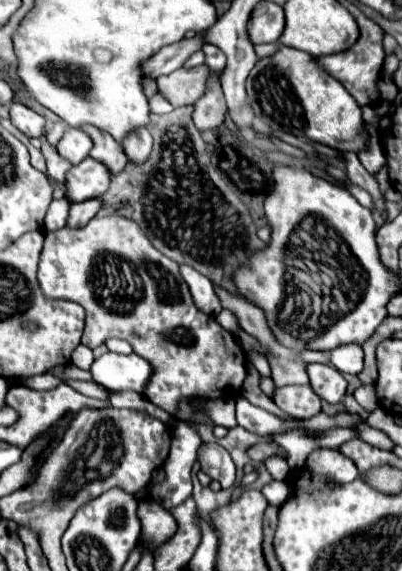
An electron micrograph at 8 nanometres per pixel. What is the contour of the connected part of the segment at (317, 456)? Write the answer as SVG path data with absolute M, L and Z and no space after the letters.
M329 447L315 449L305 461L305 469L335 483L351 483L359 473L357 465L347 455L343 455L339 449Z

